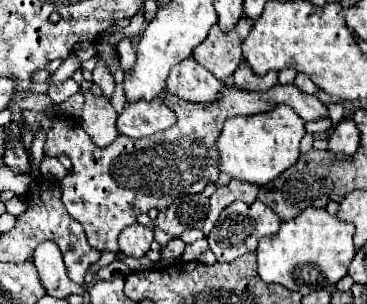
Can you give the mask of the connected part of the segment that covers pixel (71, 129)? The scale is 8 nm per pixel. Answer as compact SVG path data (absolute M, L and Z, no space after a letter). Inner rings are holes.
M276 84L264 94L244 94L244 90L236 90L236 86L226 86L224 98L208 106L190 104L166 92L162 92L160 98L178 116L178 122L172 128L144 140L132 140L120 134L116 142L106 148L94 146L94 142L88 140L88 134L78 124L70 124L68 118L48 118L42 112L22 114L22 120L28 122L32 130L38 126L46 130L46 156L70 156L72 174L60 180L62 202L68 214L84 226L90 246L100 252L118 252L118 234L126 226L134 224L140 212L148 212L150 208L168 208L176 198L202 192L206 184L218 182L220 168L216 166L216 138L220 136L226 118L268 112L282 102L290 104L306 122L328 118L328 108L316 96L302 94L292 84Z

